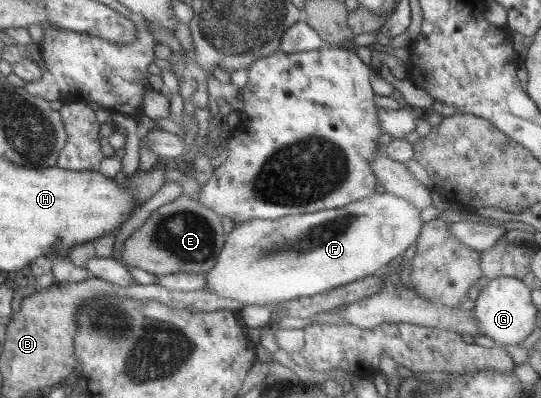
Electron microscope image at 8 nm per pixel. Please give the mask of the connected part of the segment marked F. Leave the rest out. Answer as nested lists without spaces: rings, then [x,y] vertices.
[[[383,192],[340,208],[313,213],[291,213],[277,219],[249,219],[233,226],[213,267],[206,272],[203,289],[241,304],[267,307],[281,301],[312,296],[381,272],[397,255],[407,253],[424,224],[419,210],[406,199]]]

